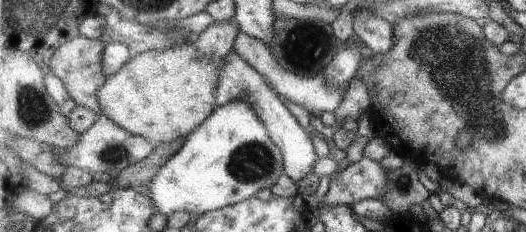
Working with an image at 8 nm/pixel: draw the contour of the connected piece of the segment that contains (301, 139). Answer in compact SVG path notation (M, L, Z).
M234 50L227 56L227 63L220 74L221 83L217 92L217 106L220 108L225 104L232 103L236 99L248 99L255 104L262 118L267 122L274 140L285 152L285 167L288 174L296 183L304 180L308 174L314 172L316 162L320 160L320 154L316 152L314 138L310 136L311 130L304 128L300 120L292 114L292 110L284 104L280 98L280 92L272 88L264 75L254 68L238 51Z

